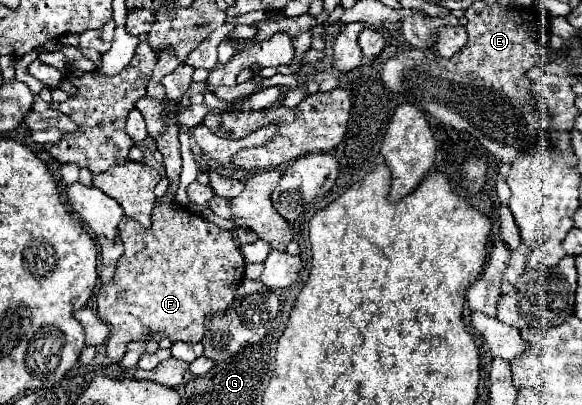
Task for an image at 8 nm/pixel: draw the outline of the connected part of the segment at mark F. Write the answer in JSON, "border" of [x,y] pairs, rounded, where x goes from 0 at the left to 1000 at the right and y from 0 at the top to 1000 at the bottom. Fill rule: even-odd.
{"border":[[[273,496],[273,501],[266,506],[266,516],[263,516],[263,546],[266,546],[266,551],[263,551],[256,565],[242,560],[242,556],[239,556],[235,546],[229,546],[225,536],[211,536],[211,541],[204,546],[204,585],[208,585],[215,615],[211,615],[211,630],[204,635],[201,654],[198,654],[198,679],[194,679],[194,689],[191,689],[184,704],[174,704],[174,709],[167,714],[167,778],[170,778],[174,793],[180,793],[180,798],[187,802],[187,812],[191,812],[187,837],[184,837],[184,877],[187,877],[194,891],[201,891],[201,896],[211,886],[215,862],[218,862],[218,847],[225,847],[225,842],[249,842],[249,837],[277,842],[277,837],[284,832],[284,837],[294,837],[294,842],[342,847],[342,842],[349,837],[349,817],[352,817],[352,812],[349,812],[352,783],[356,783],[363,768],[369,773],[369,768],[390,763],[390,758],[397,753],[397,743],[400,743],[400,733],[404,733],[404,719],[407,719],[407,709],[414,704],[418,679],[421,679],[421,640],[418,640],[411,610],[404,605],[404,595],[397,590],[397,575],[393,575],[390,565],[373,560],[369,551],[363,551],[363,546],[335,531],[328,516],[321,516],[321,511],[308,506],[308,501],[280,501],[280,496]]]}

